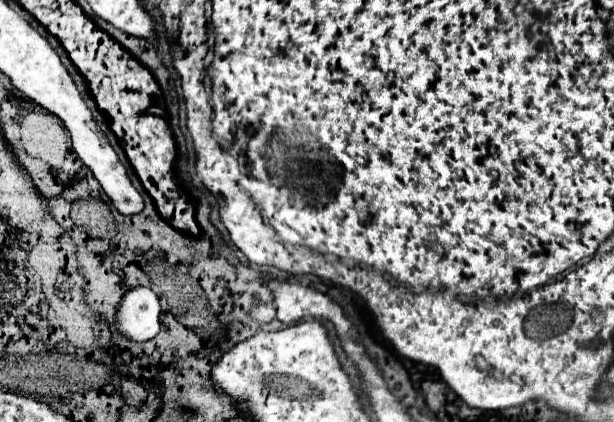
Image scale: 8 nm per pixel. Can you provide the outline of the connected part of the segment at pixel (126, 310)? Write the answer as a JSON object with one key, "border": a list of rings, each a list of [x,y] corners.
{"border":[[[137,287],[125,293],[117,309],[117,323],[119,331],[133,341],[149,341],[153,339],[161,325],[159,325],[159,299],[147,287]]]}

